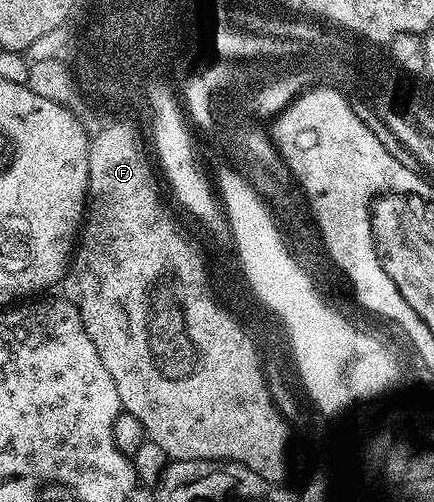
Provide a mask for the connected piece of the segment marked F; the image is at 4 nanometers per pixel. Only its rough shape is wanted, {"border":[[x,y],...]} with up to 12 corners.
{"border":[[133,123],[89,140],[63,280],[170,460],[277,485],[289,424]]}

